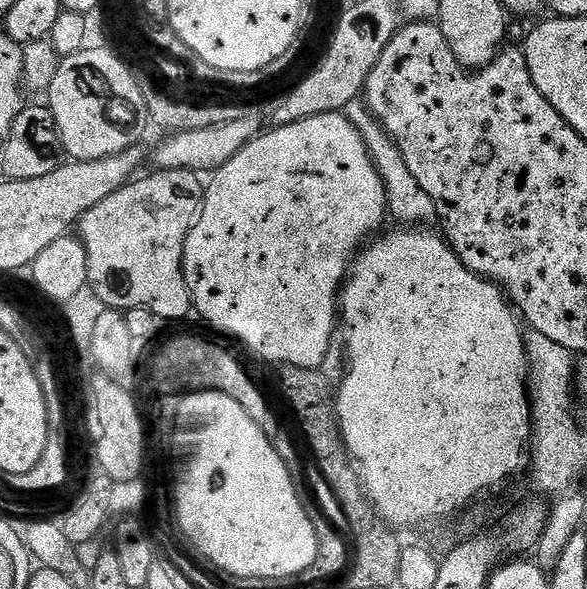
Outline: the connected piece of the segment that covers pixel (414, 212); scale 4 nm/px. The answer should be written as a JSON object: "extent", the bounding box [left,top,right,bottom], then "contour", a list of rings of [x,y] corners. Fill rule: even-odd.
{"extent":[343,97,436,227],"contour":[[[358,97],[351,103],[347,103],[343,114],[359,129],[360,135],[364,139],[364,144],[367,145],[368,153],[373,159],[373,164],[376,165],[377,172],[384,182],[385,192],[388,195],[388,214],[401,222],[398,224],[407,227],[426,224],[423,222],[432,218],[434,220],[436,216],[434,202],[420,188],[418,181],[411,174],[411,169],[408,168],[407,163],[403,159],[402,151],[398,149],[390,135],[382,129],[381,123],[378,122],[376,117],[370,113],[369,107],[366,106],[364,100]]]}

